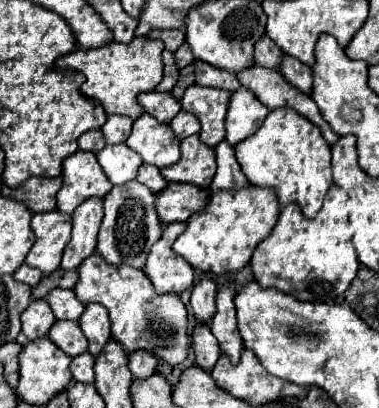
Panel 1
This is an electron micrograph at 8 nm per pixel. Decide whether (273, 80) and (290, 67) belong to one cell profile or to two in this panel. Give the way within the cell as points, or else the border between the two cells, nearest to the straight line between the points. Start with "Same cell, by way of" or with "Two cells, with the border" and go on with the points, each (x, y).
Two cells, with the border (278, 70), (289, 83), (293, 84), (293, 87), (297, 87), (302, 92), (310, 94)

